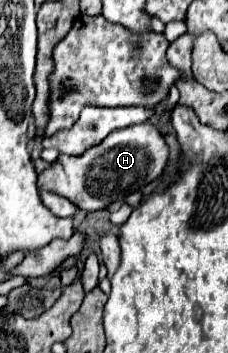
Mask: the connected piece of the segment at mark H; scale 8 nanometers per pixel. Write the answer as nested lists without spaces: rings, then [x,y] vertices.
[[[130,125],[110,133],[100,145],[90,147],[82,155],[60,155],[48,169],[38,175],[38,189],[62,195],[82,211],[106,209],[114,201],[122,201],[130,193],[154,181],[168,163],[168,147],[154,125]]]

